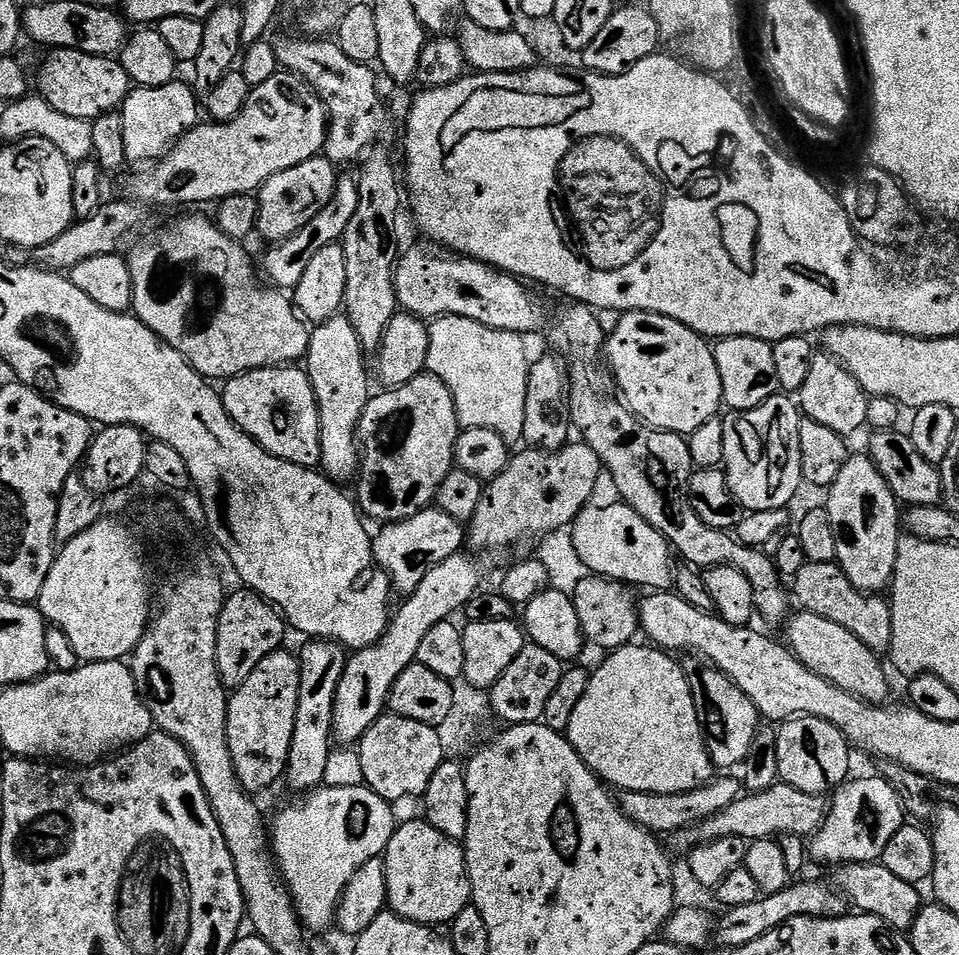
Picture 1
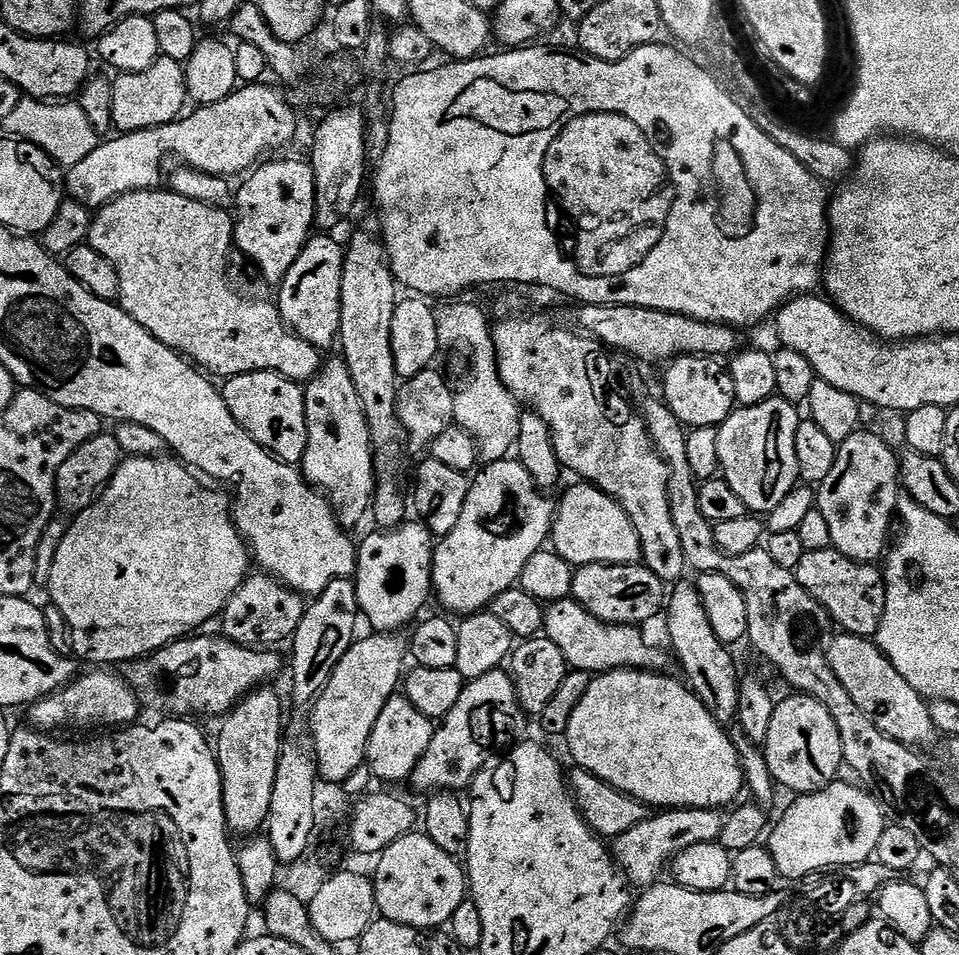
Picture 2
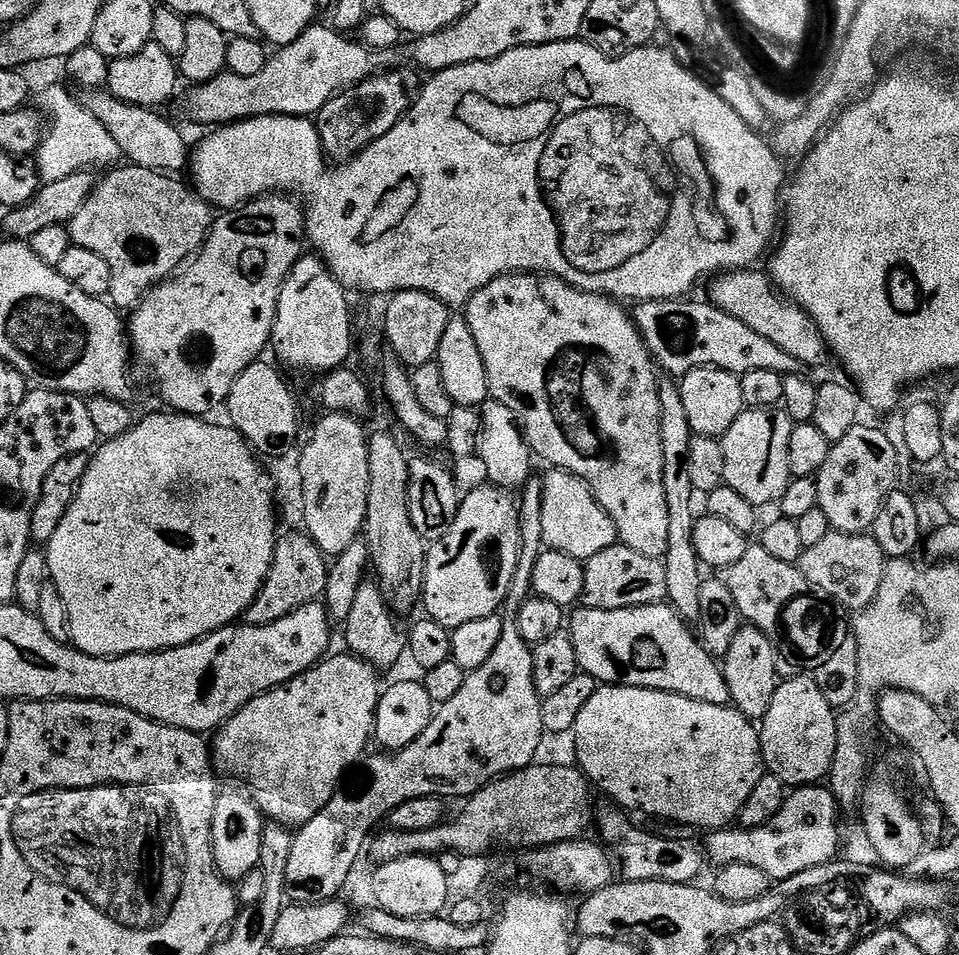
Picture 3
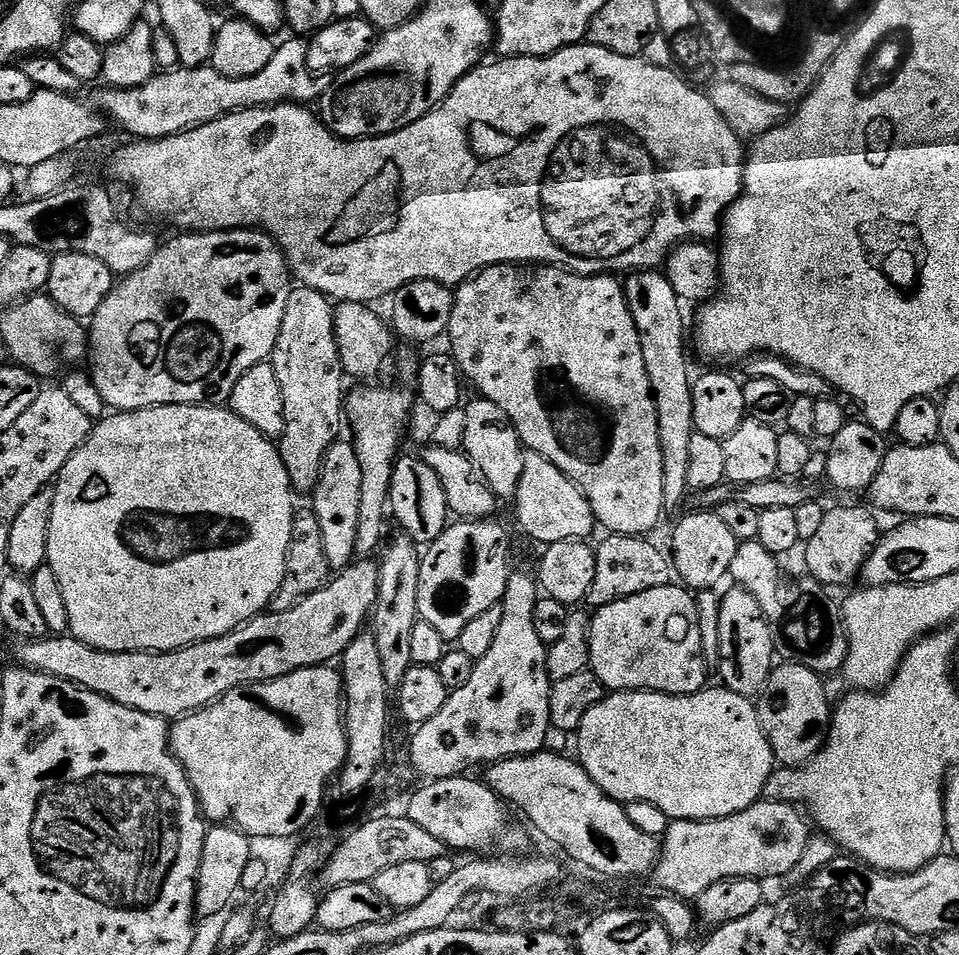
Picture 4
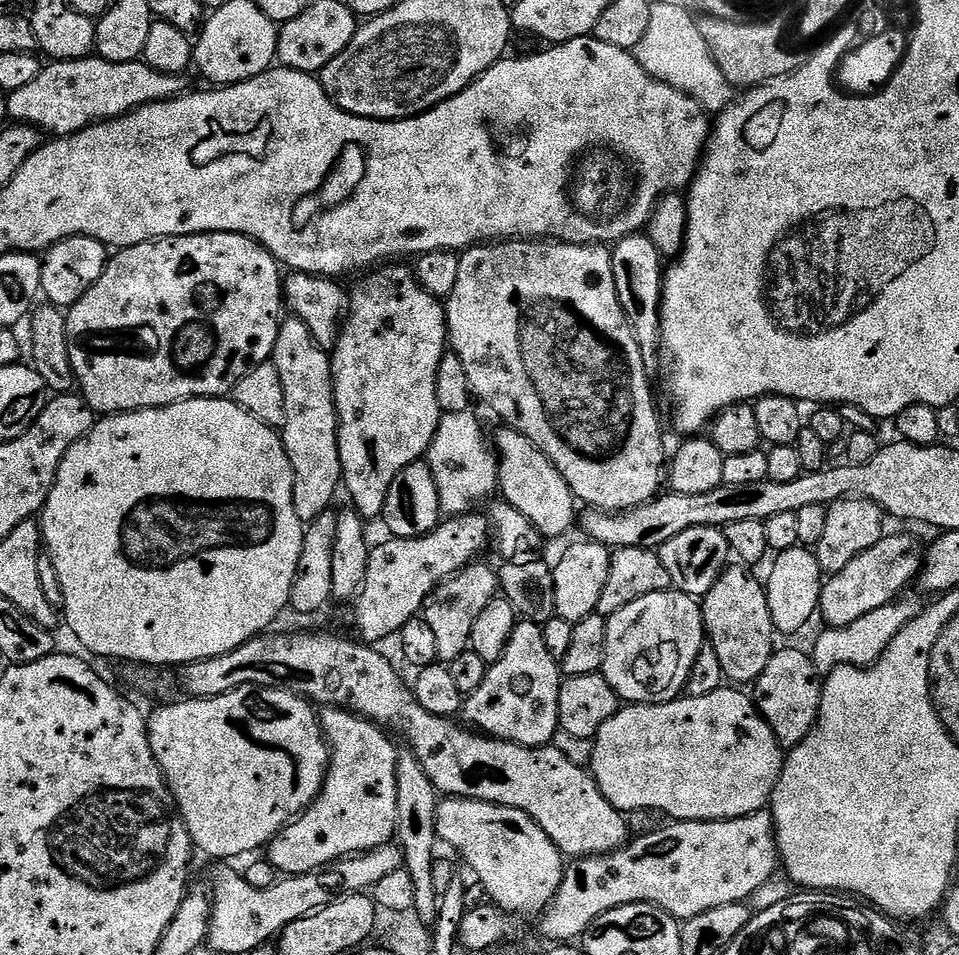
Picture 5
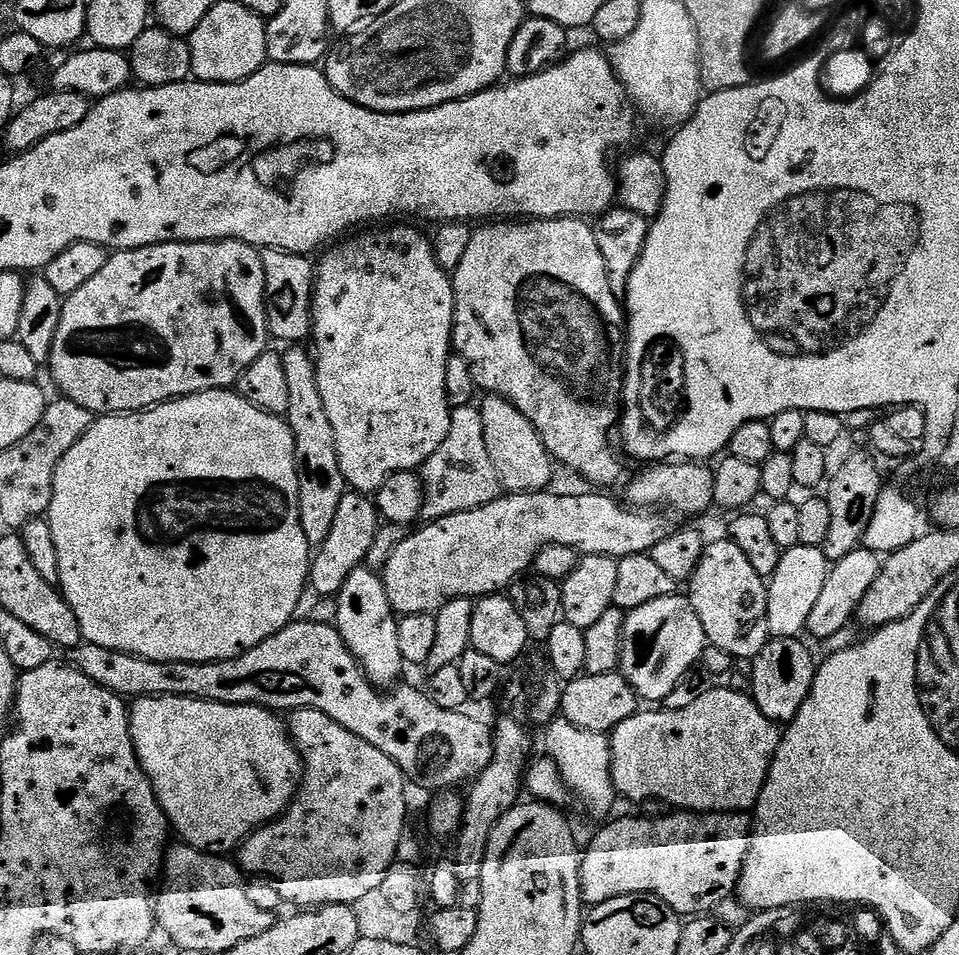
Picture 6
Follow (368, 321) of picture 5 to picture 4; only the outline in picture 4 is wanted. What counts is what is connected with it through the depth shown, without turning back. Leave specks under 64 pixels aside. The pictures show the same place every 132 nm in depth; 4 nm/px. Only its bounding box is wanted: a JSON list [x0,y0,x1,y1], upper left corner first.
[346,386,414,558]

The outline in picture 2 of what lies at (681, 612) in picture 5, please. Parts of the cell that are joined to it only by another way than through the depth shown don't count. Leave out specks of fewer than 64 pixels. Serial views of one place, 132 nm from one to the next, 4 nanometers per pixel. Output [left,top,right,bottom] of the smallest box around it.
[543,600,670,674]

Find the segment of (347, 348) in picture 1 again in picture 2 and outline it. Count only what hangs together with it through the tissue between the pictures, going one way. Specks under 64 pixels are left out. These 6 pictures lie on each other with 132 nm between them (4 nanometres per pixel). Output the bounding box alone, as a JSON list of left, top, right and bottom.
[302,358,376,530]

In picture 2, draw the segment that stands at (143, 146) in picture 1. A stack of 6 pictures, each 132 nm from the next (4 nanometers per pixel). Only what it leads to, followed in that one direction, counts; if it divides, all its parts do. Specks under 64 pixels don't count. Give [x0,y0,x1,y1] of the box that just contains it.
[112,56,189,132]

